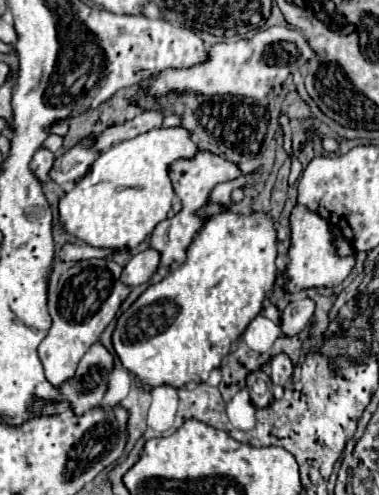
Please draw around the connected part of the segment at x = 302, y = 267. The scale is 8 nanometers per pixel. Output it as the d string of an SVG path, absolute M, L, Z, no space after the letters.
M296 205L290 213L290 249L288 249L288 265L286 265L286 289L290 293L298 293L302 289L312 287L336 287L340 285L354 267L356 253L340 257L334 251L334 233L328 221L324 221L318 213L308 207Z

